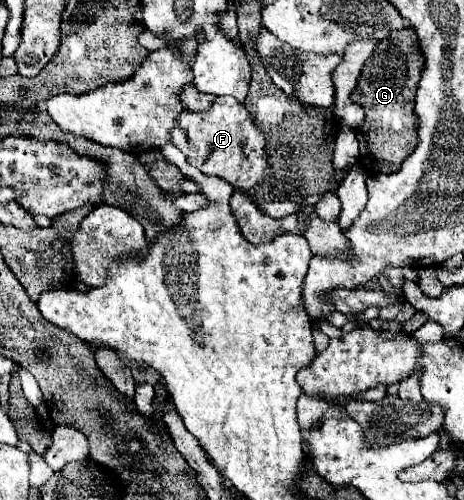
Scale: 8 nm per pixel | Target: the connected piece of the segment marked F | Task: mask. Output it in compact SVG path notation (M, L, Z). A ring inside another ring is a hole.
M216 97L212 107L200 113L184 111L170 131L172 143L186 155L186 161L198 167L204 175L220 177L238 191L254 191L266 185L270 177L270 163L266 153L266 139L254 125L250 113L234 97Z

